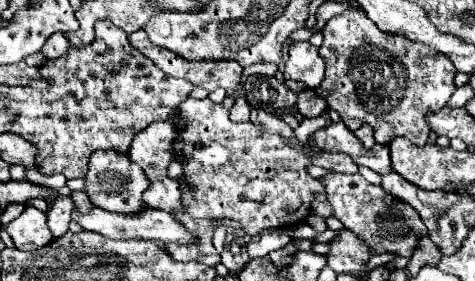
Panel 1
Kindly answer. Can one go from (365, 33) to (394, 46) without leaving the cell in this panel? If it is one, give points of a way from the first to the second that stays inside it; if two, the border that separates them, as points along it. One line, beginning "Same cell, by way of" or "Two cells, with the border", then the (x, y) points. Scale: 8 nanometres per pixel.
Same cell, by way of (380, 39)

